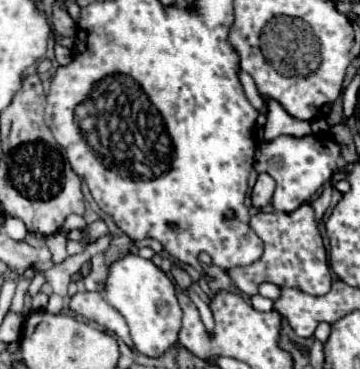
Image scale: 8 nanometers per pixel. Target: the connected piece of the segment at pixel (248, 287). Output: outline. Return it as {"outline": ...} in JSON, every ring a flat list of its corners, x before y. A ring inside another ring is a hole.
{"outline":[[303,203,293,213,273,211,263,215,259,211,255,217,251,217,251,227,265,241,265,253,253,265,229,269,231,281,243,295,247,297,257,295,261,283,273,283,277,287,293,287,309,295,323,295,331,289,331,271,327,263,327,253,317,229,315,211,311,203]]}

